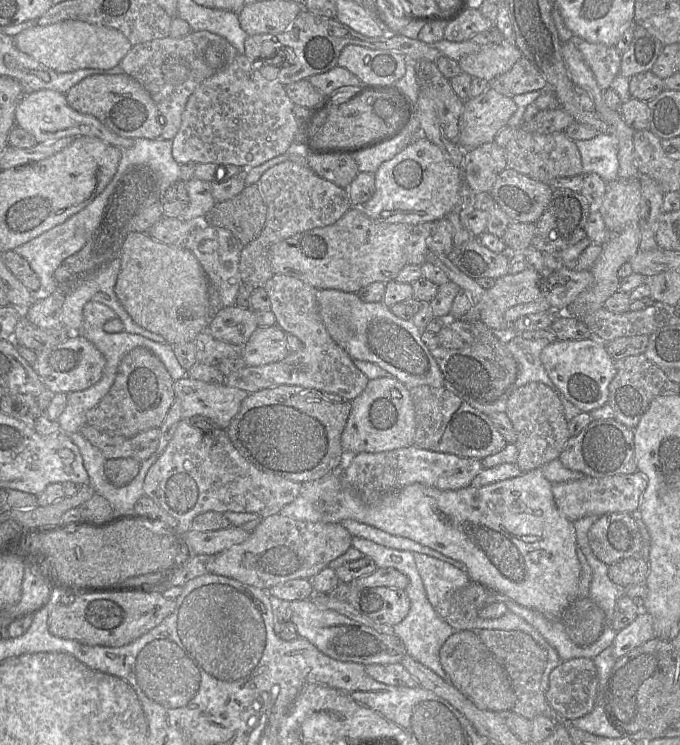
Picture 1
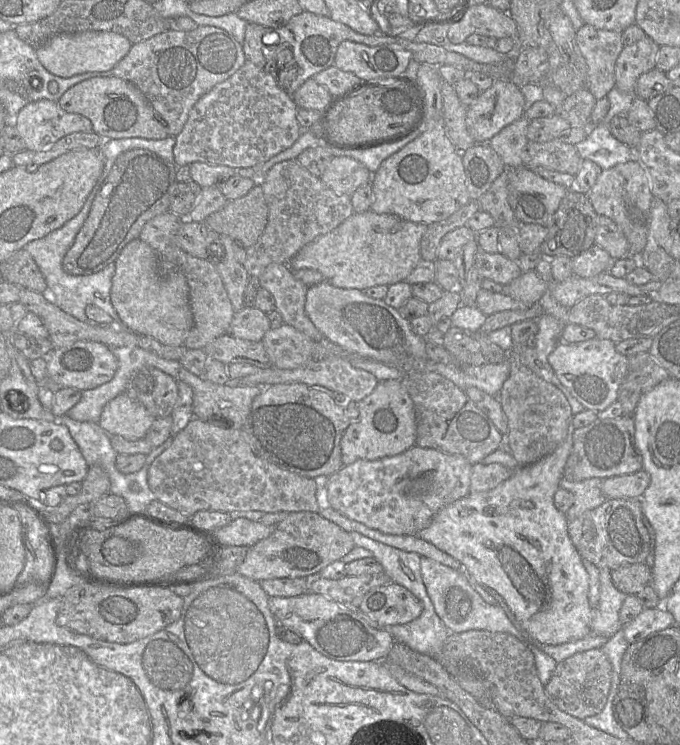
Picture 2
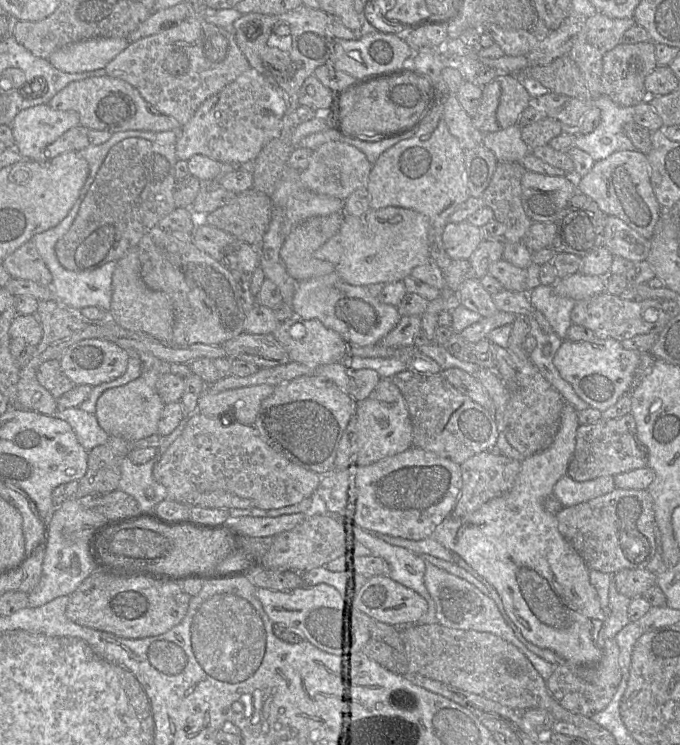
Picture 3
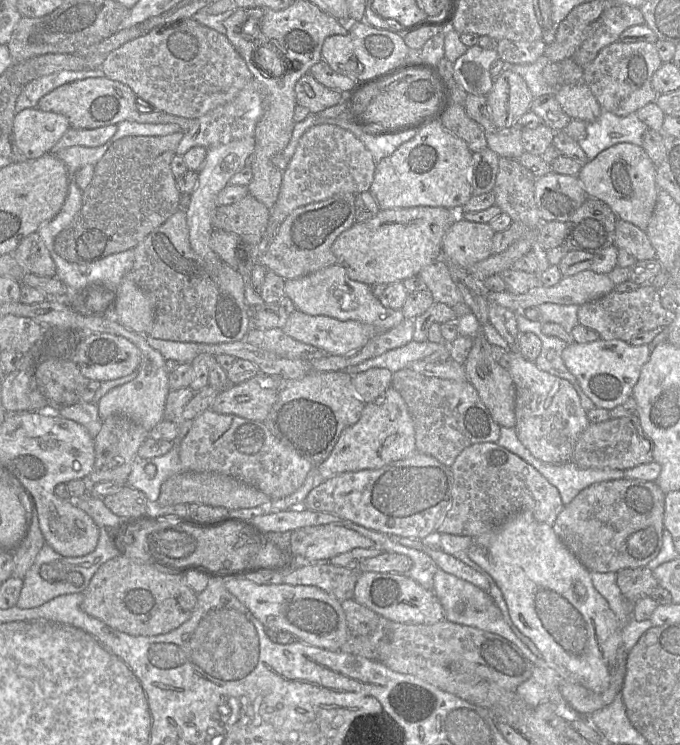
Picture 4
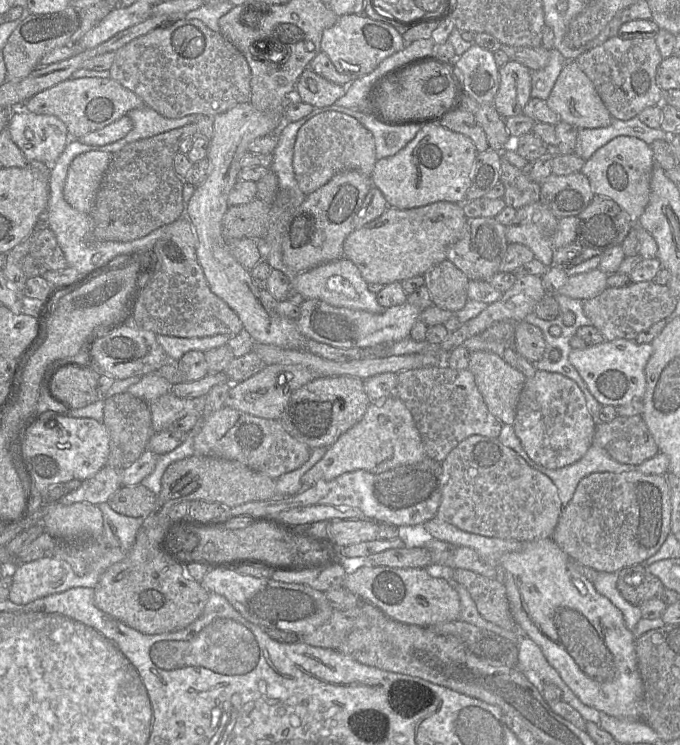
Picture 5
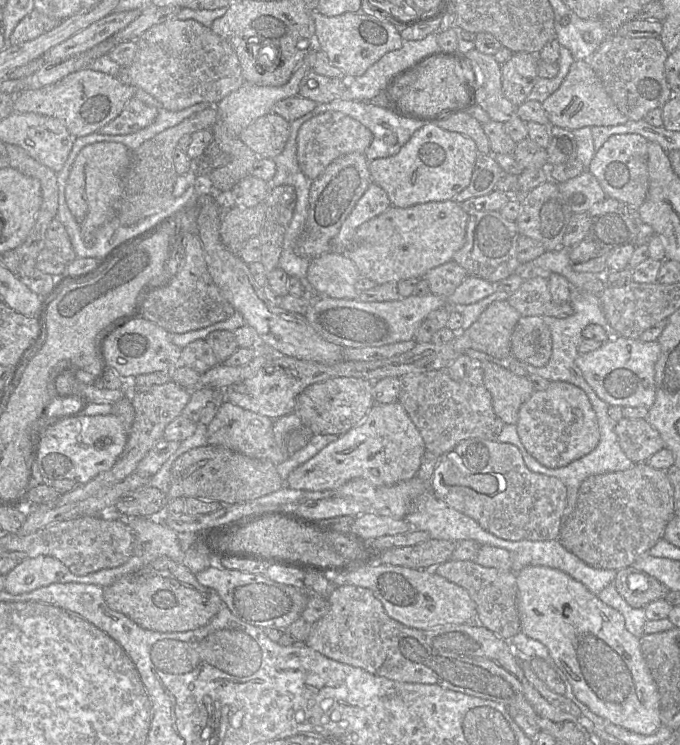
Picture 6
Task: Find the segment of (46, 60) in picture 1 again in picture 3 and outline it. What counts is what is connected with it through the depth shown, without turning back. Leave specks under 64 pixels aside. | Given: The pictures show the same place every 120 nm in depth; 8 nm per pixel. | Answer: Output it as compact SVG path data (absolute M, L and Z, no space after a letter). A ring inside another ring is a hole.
M92 38L63 46L47 60L66 73L93 71L105 68L128 45L126 38Z

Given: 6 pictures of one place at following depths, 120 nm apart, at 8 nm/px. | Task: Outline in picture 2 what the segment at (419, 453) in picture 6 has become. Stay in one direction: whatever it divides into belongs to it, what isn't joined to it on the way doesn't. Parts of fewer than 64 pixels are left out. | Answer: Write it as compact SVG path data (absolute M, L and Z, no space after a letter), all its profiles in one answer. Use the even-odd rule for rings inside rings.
M400 380L378 382L373 392L357 403L359 416L340 442L343 465L356 460L377 460L405 452L415 445L416 417L413 402Z

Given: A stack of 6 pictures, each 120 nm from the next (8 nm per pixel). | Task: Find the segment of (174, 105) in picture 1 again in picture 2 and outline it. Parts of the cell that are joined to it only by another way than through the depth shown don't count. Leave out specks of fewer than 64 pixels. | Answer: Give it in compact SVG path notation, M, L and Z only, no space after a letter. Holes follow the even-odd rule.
M197 26L190 31L169 29L132 44L112 73L137 87L158 118L166 123L168 135L176 137L196 102L214 86L231 77L245 62L243 47L232 34L214 26Z

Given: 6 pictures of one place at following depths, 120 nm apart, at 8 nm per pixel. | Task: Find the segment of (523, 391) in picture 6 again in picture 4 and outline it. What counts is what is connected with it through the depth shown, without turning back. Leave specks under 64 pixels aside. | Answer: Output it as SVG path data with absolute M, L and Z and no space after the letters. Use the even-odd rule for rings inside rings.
M483 331L474 338L471 351L464 366L467 380L474 386L492 418L500 427L515 427L516 388L508 369L503 368L492 357L492 345Z

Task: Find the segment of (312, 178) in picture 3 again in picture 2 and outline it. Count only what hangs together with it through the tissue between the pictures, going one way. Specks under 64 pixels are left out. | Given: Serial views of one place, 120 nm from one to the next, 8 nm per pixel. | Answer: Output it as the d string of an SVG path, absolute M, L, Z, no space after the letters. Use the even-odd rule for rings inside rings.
M334 157L320 176L321 181L338 195L351 196L355 190L371 183L372 173L357 160Z

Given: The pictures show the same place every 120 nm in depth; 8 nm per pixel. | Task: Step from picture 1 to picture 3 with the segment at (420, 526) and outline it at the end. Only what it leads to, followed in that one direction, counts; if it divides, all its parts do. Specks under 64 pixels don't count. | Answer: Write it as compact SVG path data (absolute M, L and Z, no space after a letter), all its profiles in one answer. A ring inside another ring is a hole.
M565 403L554 441L547 449L521 461L520 471L509 491L489 500L466 516L450 515L436 527L429 538L434 538L452 553L458 554L495 588L508 616L527 640L540 648L552 650L561 662L589 665L602 658L606 616L598 593L590 582L590 569L559 532L556 515L543 507L545 498L553 493L557 481L567 474L573 458L576 432L580 425L576 413L577 410L571 404Z

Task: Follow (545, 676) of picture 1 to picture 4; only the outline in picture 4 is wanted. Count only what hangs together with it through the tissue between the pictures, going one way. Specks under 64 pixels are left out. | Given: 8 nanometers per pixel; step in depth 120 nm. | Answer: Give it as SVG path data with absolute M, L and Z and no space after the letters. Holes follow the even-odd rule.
M440 568L437 569L434 575L433 591L443 607L445 620L498 634L515 644L535 666L548 666L543 658L535 656L533 652L516 637L489 593L481 590L470 582L446 573Z

